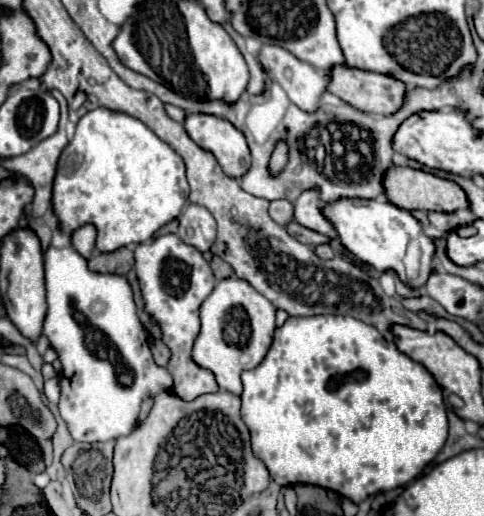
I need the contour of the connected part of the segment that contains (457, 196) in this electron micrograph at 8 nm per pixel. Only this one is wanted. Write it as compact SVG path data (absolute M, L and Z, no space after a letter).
M389 167L385 171L385 175L383 175L381 185L385 189L387 199L393 205L397 205L399 209L407 209L407 211L421 209L421 211L445 211L445 213L453 213L457 209L467 207L467 195L465 195L465 191L459 185L455 185L453 181L441 179L437 175L411 169L411 167Z

